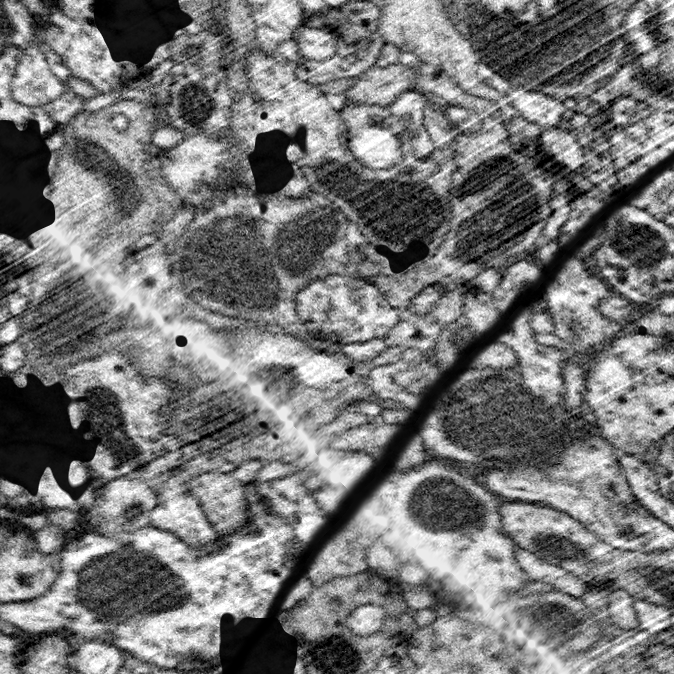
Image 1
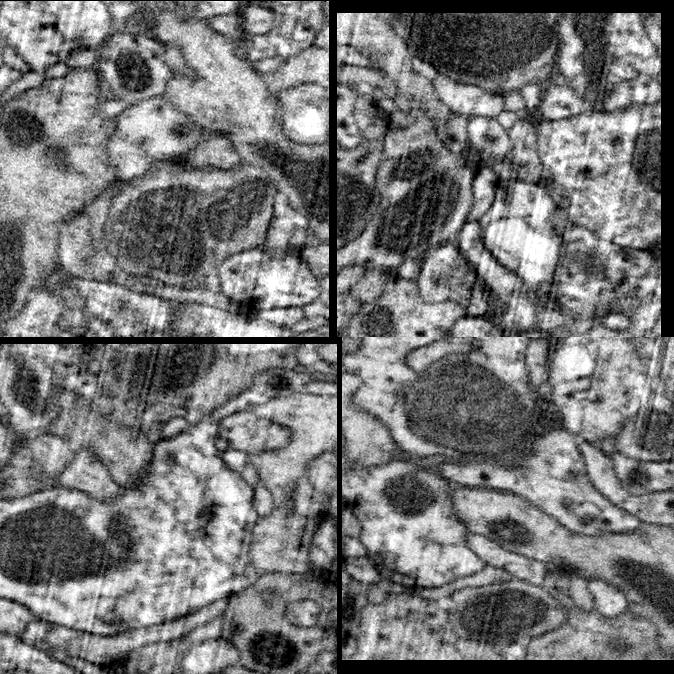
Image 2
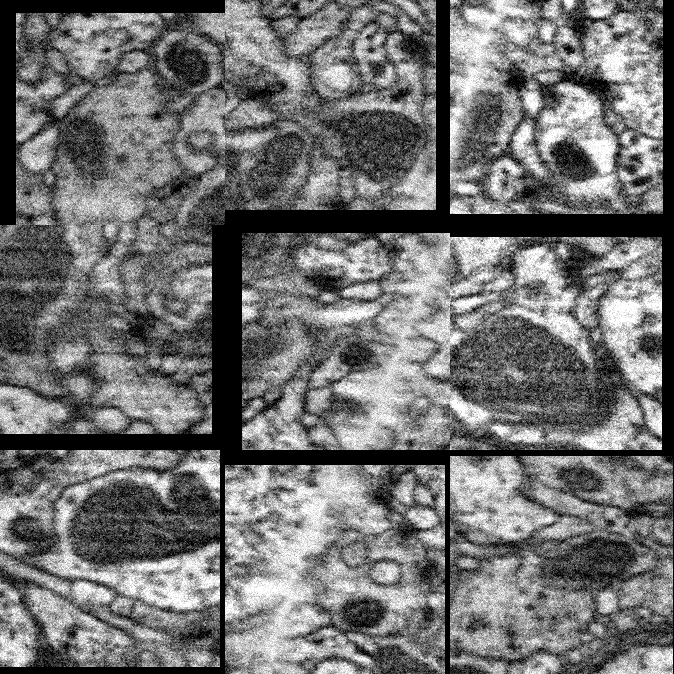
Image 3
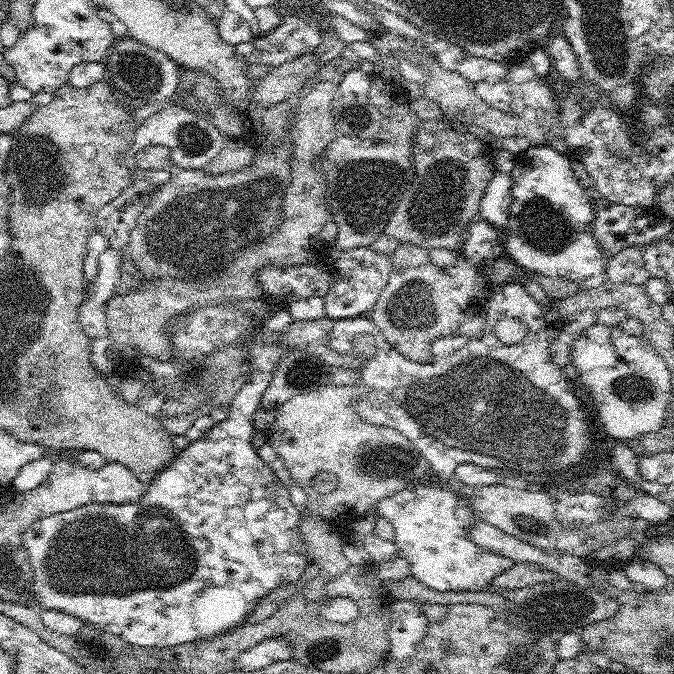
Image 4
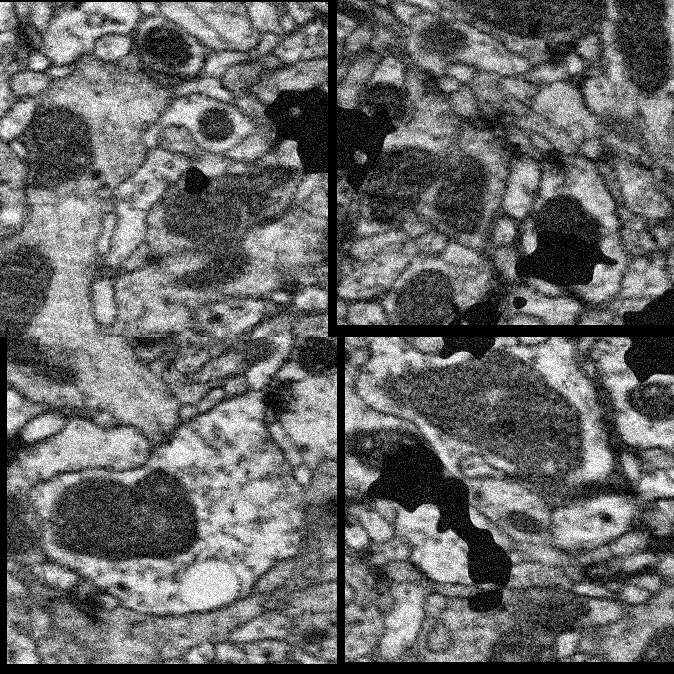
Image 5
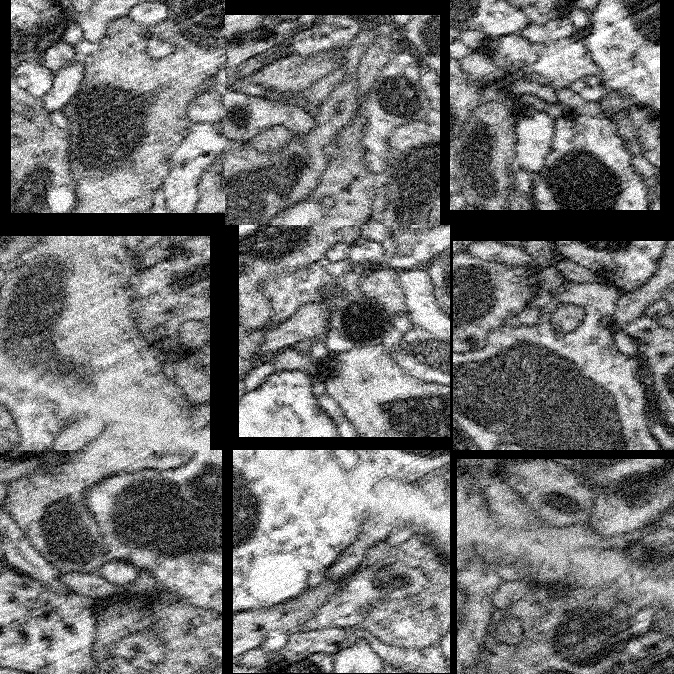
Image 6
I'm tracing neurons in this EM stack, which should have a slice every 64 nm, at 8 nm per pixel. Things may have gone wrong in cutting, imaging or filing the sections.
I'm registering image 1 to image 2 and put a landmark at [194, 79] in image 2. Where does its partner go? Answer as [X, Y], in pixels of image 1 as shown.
[256, 103]

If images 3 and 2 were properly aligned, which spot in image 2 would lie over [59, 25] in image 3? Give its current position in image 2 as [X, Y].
[7, 14]

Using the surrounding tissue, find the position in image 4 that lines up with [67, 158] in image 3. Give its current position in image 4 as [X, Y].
[20, 172]

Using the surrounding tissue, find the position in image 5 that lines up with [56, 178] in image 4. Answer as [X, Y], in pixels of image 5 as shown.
[76, 151]

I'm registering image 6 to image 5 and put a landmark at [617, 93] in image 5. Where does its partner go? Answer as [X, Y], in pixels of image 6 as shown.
[626, 46]

